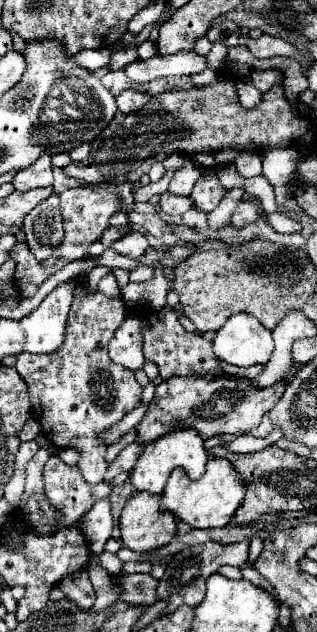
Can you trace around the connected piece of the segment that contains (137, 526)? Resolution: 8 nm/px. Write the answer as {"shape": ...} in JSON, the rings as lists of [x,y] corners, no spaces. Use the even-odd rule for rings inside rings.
{"shape":[[[135,492],[119,518],[121,542],[125,548],[145,554],[171,544],[177,534],[175,518],[167,512],[159,512],[161,496],[147,492]]]}

